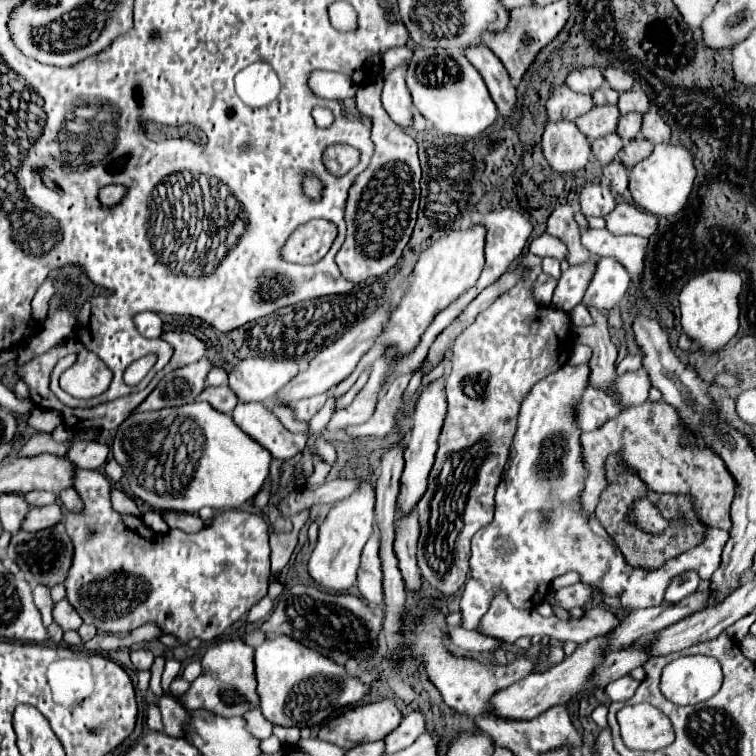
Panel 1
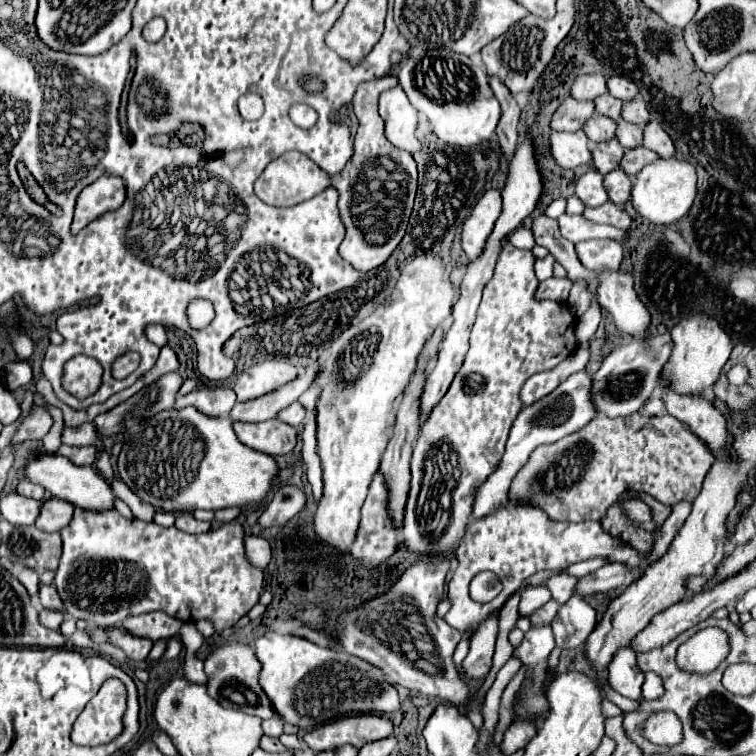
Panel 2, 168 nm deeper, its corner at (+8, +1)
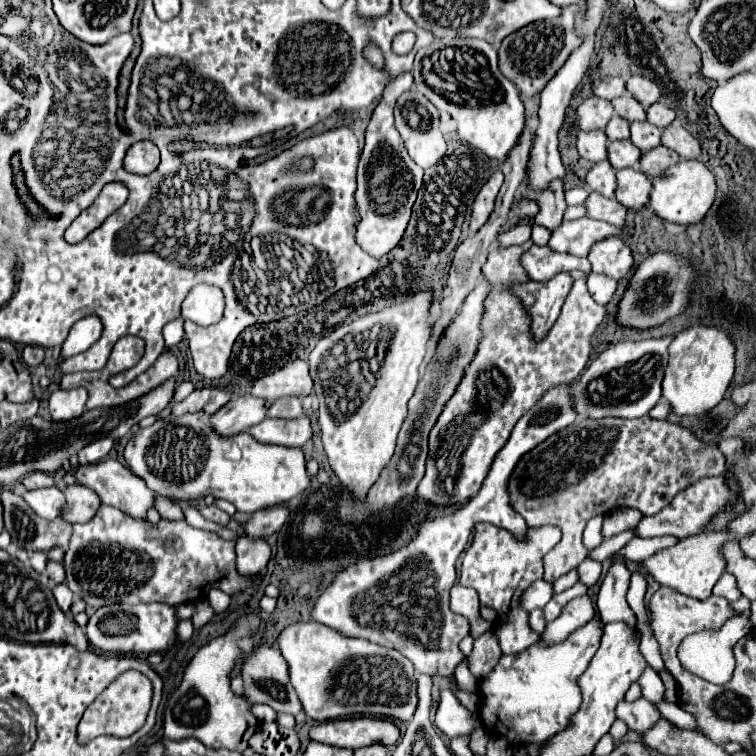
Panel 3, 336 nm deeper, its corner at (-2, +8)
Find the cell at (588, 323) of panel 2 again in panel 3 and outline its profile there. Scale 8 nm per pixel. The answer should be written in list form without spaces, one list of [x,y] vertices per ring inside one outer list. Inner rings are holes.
[[[591,272],[591,276],[587,278],[587,286],[589,286],[589,292],[591,292],[593,300],[605,306],[605,304],[613,298],[615,288],[617,288],[617,282],[611,280],[609,276],[603,276],[603,274],[595,274],[595,272]]]

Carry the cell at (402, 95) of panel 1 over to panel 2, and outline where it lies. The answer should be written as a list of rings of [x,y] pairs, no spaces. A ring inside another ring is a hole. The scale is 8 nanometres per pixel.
[[[401,85],[383,91],[379,97],[379,115],[385,121],[385,135],[397,147],[409,153],[421,149],[415,127],[417,127],[417,109],[409,103]]]

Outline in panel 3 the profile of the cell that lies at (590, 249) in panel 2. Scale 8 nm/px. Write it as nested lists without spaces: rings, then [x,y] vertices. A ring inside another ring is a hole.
[[[579,218],[579,220],[563,220],[559,228],[551,230],[551,238],[547,246],[555,252],[565,252],[573,256],[587,256],[591,244],[601,238],[619,234],[621,228],[615,228],[607,222],[593,220],[593,218]]]

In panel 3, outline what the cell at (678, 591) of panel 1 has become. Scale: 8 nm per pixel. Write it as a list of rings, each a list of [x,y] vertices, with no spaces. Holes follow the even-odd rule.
[[[725,574],[725,576],[715,584],[713,592],[719,594],[719,596],[723,594],[727,600],[733,600],[733,594],[741,594],[739,588],[737,588],[737,580],[735,580],[733,574]]]

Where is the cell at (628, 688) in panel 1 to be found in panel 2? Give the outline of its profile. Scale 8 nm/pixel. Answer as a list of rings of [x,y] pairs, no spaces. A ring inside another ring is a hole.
[[[629,647],[617,651],[613,661],[609,663],[609,685],[623,697],[631,700],[641,697],[643,671],[637,667],[635,653],[629,651]]]

